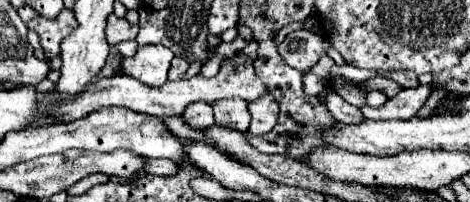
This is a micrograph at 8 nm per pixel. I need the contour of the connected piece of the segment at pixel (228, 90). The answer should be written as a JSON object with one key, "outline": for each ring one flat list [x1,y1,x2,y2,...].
{"outline":[[235,54,233,60,225,62,219,70,217,76,213,78,205,78,201,74,193,76,193,78,185,78,185,80,177,80,177,82,165,82,163,86,145,86,125,74,115,74,111,78,99,78,97,82,89,84,83,94,79,94,77,98,73,98,73,102,63,102,57,108,51,108,51,116,57,116,65,122,69,120,77,120,77,118,85,118,87,114,101,110,105,106,125,106,133,112,143,112,143,114,151,114,151,116,159,116,159,118,169,118,169,116,181,116,183,110,193,104,193,102,217,102,221,98,243,98,245,102,253,102,261,96,265,96,269,90,267,86,257,78,255,70,253,70,253,60,249,60,245,54]]}

